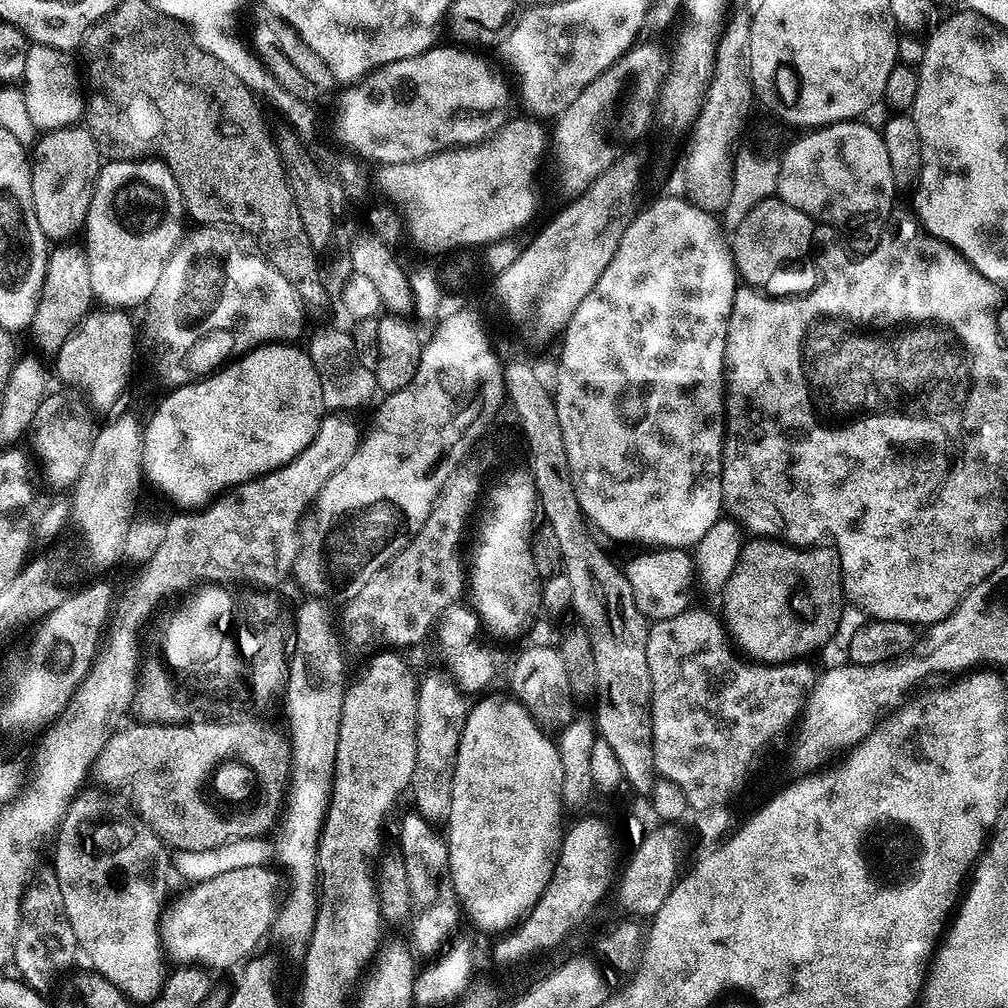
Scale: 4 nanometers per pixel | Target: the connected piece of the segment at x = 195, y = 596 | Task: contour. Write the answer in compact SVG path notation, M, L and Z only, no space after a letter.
M210 582L205 586L193 589L180 606L176 607L162 622L158 636L159 655L166 671L174 673L176 678L194 676L200 668L211 668L220 660L220 652L224 652L224 644L234 637L229 631L234 620L233 595L223 592L219 583Z

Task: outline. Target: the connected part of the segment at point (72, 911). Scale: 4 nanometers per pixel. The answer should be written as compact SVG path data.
M162 870L160 884L88 888L88 884L68 878L68 888L61 888L66 915L77 935L79 949L92 963L89 965L138 1006L151 1006L164 988L166 956L160 942L160 918L166 907L164 895L169 890L170 878L162 878Z

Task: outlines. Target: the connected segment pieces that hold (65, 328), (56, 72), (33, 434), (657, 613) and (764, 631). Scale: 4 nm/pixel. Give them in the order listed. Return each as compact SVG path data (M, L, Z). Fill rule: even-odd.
M57 243L48 253L47 274L44 279L38 310L32 319L30 335L32 335L33 342L36 343L37 350L35 349L35 351L37 353L50 352L50 354L56 354L63 346L63 343L70 338L70 334L74 334L77 326L86 319L89 312L93 311L93 308L94 297L90 290L90 262L88 261L88 255L85 254L83 247L79 243Z
M32 44L28 49L22 91L26 100L26 111L39 131L73 127L84 115L86 96L81 75L79 78L72 58L71 55L44 44Z
M49 394L44 397L42 406L34 413L34 422L28 429L27 443L32 443L31 455L40 459L44 467L44 480L52 488L71 489L76 479L86 466L86 458L90 458L90 446L94 427L80 412L72 409L72 404L64 396Z
M657 548L640 550L629 564L623 565L623 571L630 580L631 589L638 610L642 612L646 620L655 622L662 618L674 618L674 614L682 614L693 603L692 588L694 589L694 565L691 555L682 548Z
M752 538L740 549L740 557L724 587L722 623L731 643L749 661L796 662L826 643L828 636L835 637L836 592L838 596L841 588L840 555L835 548L797 548L771 538Z

